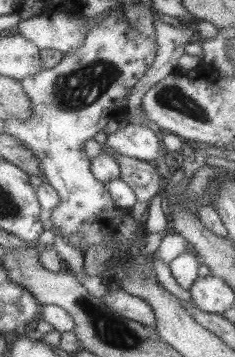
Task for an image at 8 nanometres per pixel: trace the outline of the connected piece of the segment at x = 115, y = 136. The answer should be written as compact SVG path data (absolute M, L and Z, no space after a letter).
M128 124L126 127L107 135L106 145L118 153L142 161L154 161L162 153L158 134L140 124Z

